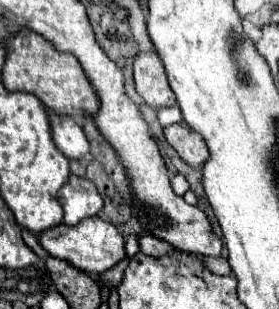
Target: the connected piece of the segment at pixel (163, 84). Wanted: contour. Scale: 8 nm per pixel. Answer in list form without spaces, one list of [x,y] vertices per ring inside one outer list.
[[[156,50],[140,52],[134,60],[134,80],[138,94],[154,108],[174,106],[176,98],[166,78],[166,68]]]

